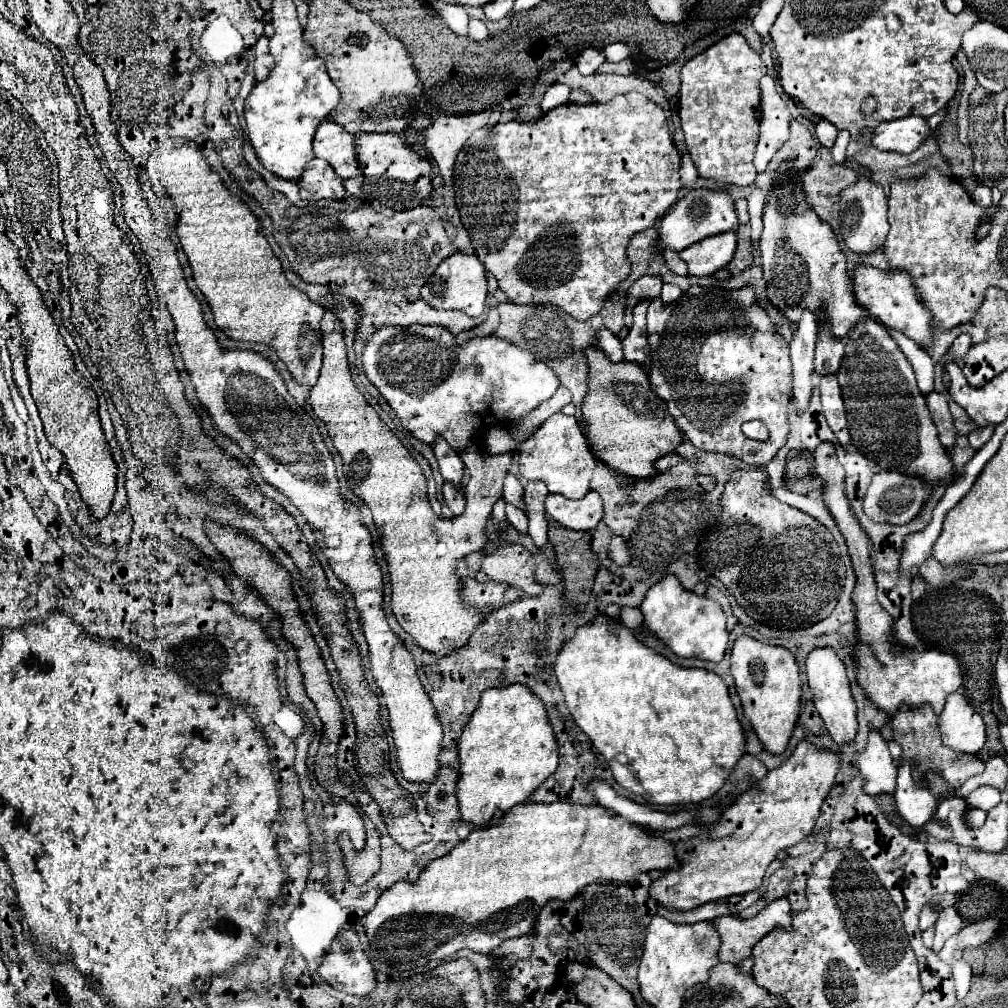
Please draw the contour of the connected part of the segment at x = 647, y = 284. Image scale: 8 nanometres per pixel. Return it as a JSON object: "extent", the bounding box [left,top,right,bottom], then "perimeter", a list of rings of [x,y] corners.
{"extent":[624,276,662,328],"perimeter":[[[642,276],[640,280],[636,280],[628,292],[626,292],[626,308],[624,308],[624,322],[630,328],[632,326],[632,306],[636,304],[636,300],[642,298],[656,298],[660,296],[662,290],[662,280],[660,276]]]}

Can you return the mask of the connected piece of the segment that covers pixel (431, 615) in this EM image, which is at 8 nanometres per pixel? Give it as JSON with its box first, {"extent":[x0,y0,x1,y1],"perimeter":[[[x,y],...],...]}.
{"extent":[310,310,490,656],"perimeter":[[[326,310],[322,318],[322,336],[324,336],[324,362],[318,376],[318,382],[310,390],[310,404],[318,418],[322,418],[328,426],[328,434],[338,448],[344,460],[344,476],[348,486],[370,506],[374,514],[374,522],[382,540],[382,548],[390,566],[390,582],[392,582],[392,610],[398,624],[420,644],[424,650],[434,650],[440,656],[464,646],[474,630],[482,624],[482,614],[470,606],[462,596],[462,580],[456,576],[456,564],[464,556],[476,552],[486,544],[484,524],[490,510],[476,510],[476,516],[466,514],[466,518],[444,520],[436,516],[428,496],[426,496],[426,476],[414,456],[406,450],[406,446],[398,440],[398,436],[386,426],[386,422],[378,416],[372,404],[364,400],[360,390],[354,386],[348,356],[346,356],[346,342],[344,342],[344,328],[340,318]]]}

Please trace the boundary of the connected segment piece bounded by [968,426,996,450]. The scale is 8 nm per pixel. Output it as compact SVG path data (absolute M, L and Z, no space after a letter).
M984 426L984 428L978 428L978 430L974 430L974 432L968 436L968 440L970 440L970 446L972 446L974 450L982 448L982 446L984 446L984 444L990 440L990 436L992 436L994 428L996 428L996 426Z

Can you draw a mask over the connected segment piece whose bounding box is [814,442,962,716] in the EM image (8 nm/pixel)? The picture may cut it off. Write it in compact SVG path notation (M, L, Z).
M822 442L814 450L816 460L816 474L824 478L824 500L832 516L836 518L838 528L846 536L846 544L852 556L852 564L856 570L856 590L852 594L852 600L856 604L856 624L858 624L858 644L856 644L856 662L858 662L858 674L860 688L864 694L874 702L878 710L882 710L888 716L894 716L902 706L908 708L920 708L924 704L930 704L936 714L944 710L946 696L956 692L962 684L962 670L952 654L940 652L940 650L908 650L900 652L894 650L894 638L892 638L892 616L878 604L876 600L876 580L870 564L870 552L868 552L868 534L864 528L860 528L860 522L852 514L852 508L844 496L844 468L838 462L836 448L832 442Z

